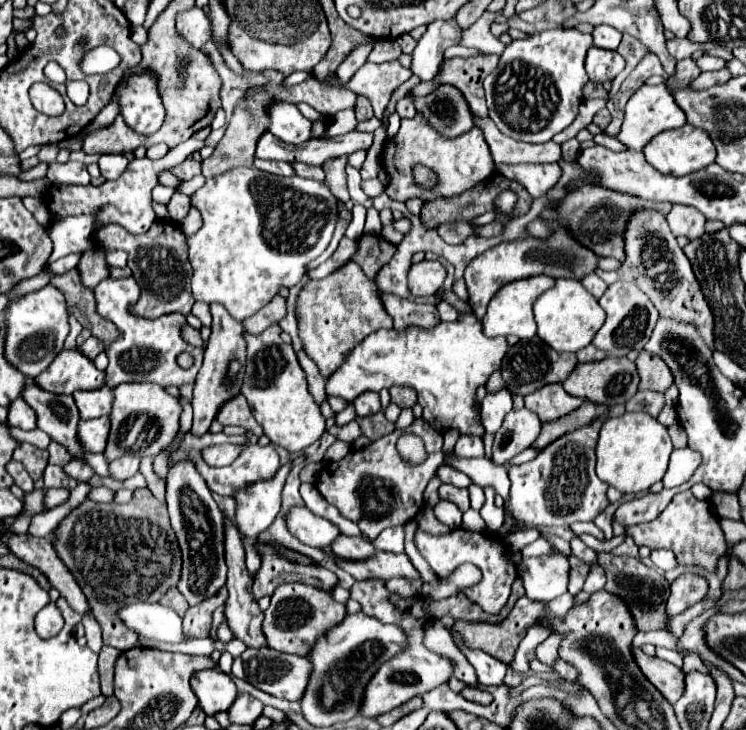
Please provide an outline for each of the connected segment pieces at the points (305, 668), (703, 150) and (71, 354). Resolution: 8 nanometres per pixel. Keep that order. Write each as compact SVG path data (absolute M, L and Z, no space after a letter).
M260 647L258 651L246 649L240 657L234 659L232 673L238 679L248 681L250 685L258 687L264 693L270 693L274 697L282 697L288 701L300 701L302 695L306 693L306 683L310 679L310 659L302 655L286 655L270 647Z
M684 125L680 129L668 129L668 131L662 131L658 133L646 147L644 147L644 157L646 161L656 169L656 171L662 171L666 175L690 175L706 165L710 165L714 159L716 159L716 149L714 149L714 143L710 139L710 135L700 129L700 127L694 127L694 125Z
M64 349L56 355L56 359L50 363L50 367L40 373L36 377L36 383L50 391L50 393L74 393L78 389L84 389L84 391L90 391L90 389L100 389L106 385L106 371L100 371L96 369L94 361L92 359L86 359L86 355L80 353L80 349Z

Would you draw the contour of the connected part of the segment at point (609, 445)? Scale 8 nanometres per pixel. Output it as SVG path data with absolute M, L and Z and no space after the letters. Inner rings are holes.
M624 413L620 417L610 417L604 421L596 445L596 475L620 493L642 493L656 481L662 481L668 469L670 453L672 441L666 427L658 423L658 419L646 413Z

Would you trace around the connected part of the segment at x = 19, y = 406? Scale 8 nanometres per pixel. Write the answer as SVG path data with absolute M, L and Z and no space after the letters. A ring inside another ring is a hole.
M14 399L8 407L8 423L18 429L34 429L36 427L36 413L30 409L30 405L24 403L24 399Z

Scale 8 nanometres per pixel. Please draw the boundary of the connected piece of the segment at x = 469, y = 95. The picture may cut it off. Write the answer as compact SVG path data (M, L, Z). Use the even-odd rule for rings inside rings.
M498 55L444 59L436 81L456 85L466 95L466 101L468 101L470 109L474 111L474 115L478 115L480 119L486 119L488 109L486 109L486 101L484 101L482 81L486 79L486 75L490 75L490 71L494 71L498 61L500 61Z

